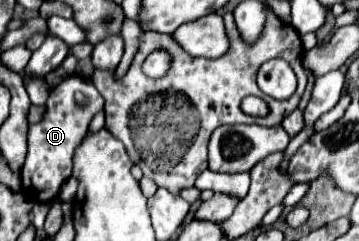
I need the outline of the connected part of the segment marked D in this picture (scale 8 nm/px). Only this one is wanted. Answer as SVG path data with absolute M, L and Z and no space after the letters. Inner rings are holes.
M73 75L49 91L49 99L45 103L45 113L41 121L29 125L29 133L27 133L27 159L21 169L21 193L27 199L35 203L43 203L57 197L63 181L71 177L73 151L83 141L89 123L99 109L103 109L103 99L95 89L95 85L91 83L91 79ZM77 91L85 95L83 107L77 107L75 101Z

